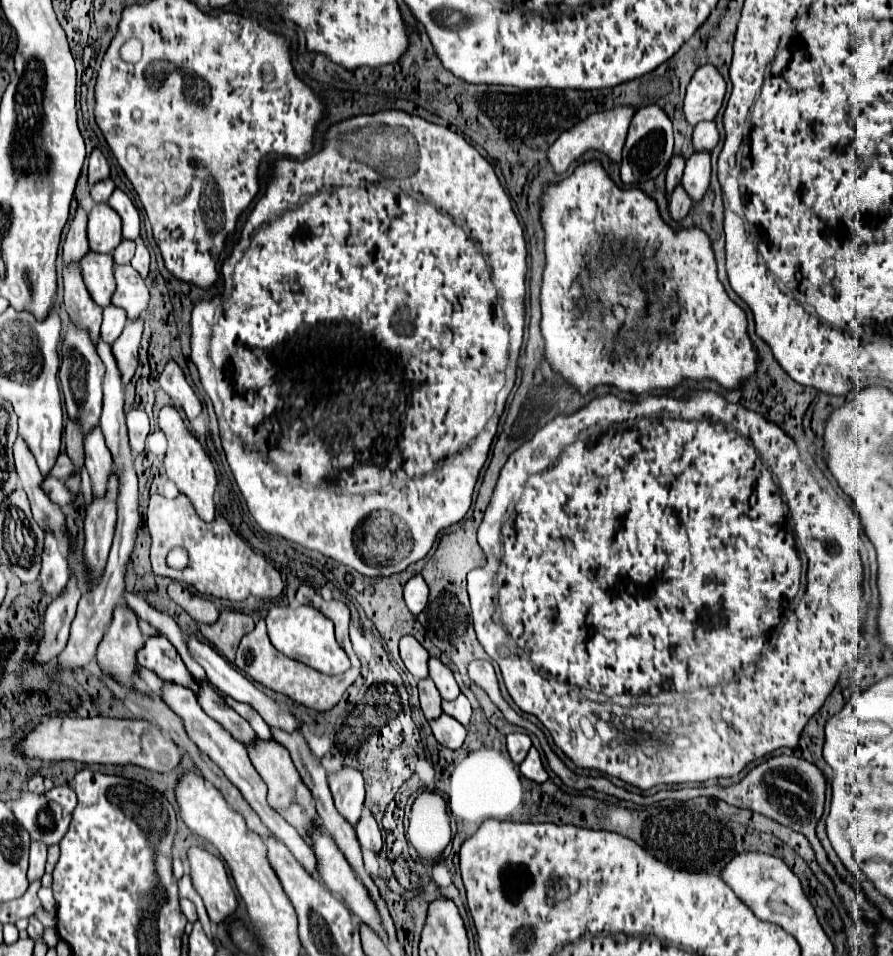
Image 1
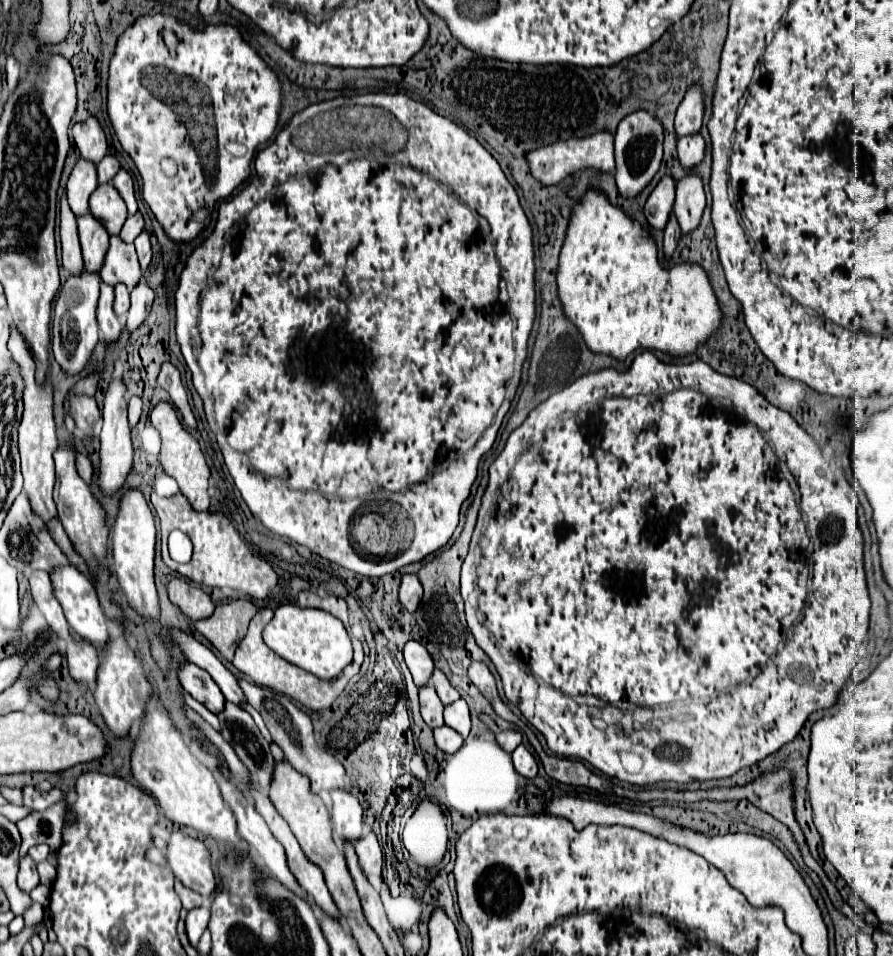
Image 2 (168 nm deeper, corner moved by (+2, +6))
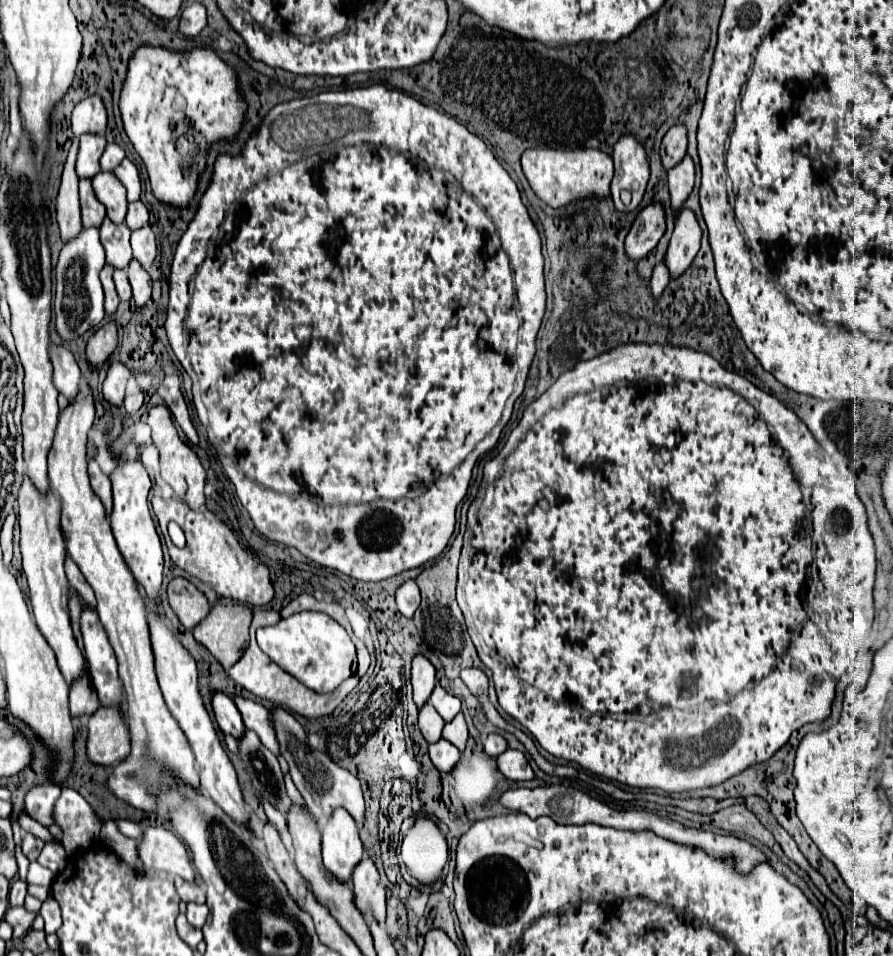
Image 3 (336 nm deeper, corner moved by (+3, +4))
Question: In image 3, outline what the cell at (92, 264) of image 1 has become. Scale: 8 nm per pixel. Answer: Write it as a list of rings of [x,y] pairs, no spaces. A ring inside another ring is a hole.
[[[81,178],[79,194],[81,194],[83,226],[97,226],[99,228],[99,222],[103,222],[103,218],[105,218],[105,206],[97,200],[89,178]]]

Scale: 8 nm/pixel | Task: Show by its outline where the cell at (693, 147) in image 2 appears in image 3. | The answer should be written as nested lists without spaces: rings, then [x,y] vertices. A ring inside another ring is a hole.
[[[685,156],[683,162],[679,162],[679,166],[675,166],[671,172],[667,172],[671,208],[675,214],[683,208],[687,196],[691,194],[693,180],[695,180],[695,166],[693,166],[693,160],[689,156]]]

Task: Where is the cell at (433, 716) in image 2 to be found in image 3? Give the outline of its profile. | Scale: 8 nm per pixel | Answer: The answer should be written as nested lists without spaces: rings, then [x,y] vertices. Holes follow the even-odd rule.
[[[427,702],[421,710],[419,710],[419,730],[423,734],[423,738],[433,744],[441,738],[441,730],[443,730],[445,722],[443,718],[439,718],[439,714],[435,714],[435,708]]]

